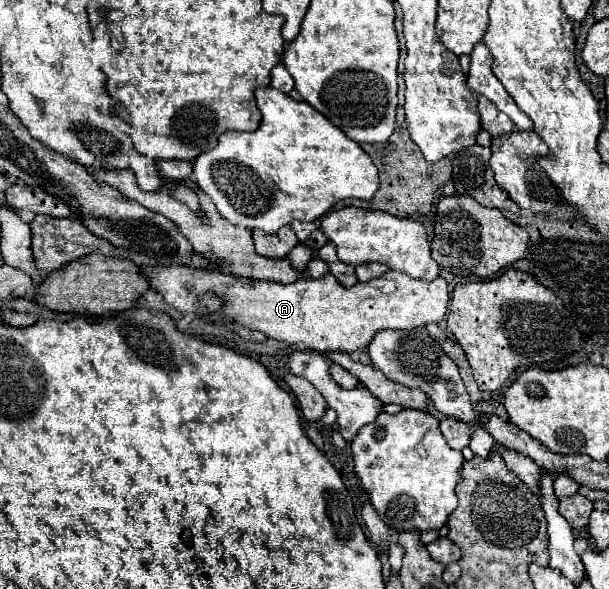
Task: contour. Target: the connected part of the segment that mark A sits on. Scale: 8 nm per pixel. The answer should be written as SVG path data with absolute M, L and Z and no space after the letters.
M147 266L141 268L141 274L147 278L149 286L163 296L167 304L177 308L179 312L193 312L197 316L203 316L197 302L201 300L203 292L213 292L217 298L225 298L225 306L221 306L221 318L223 322L237 322L239 326L249 326L251 330L259 330L269 338L293 344L297 348L311 348L317 352L345 352L351 354L355 350L367 348L375 332L393 328L393 330L405 330L405 328L423 328L429 322L441 322L447 314L449 304L449 288L445 278L435 278L431 282L415 280L403 272L385 272L381 278L375 278L373 282L357 282L355 286L339 286L337 278L331 274L325 274L319 280L313 278L301 278L293 284L279 284L273 280L257 280L249 276L227 276L219 270L209 268L193 268L193 266Z

